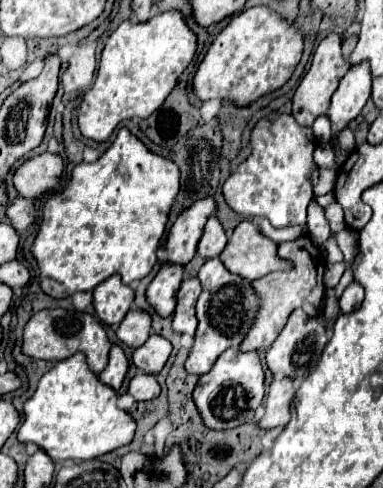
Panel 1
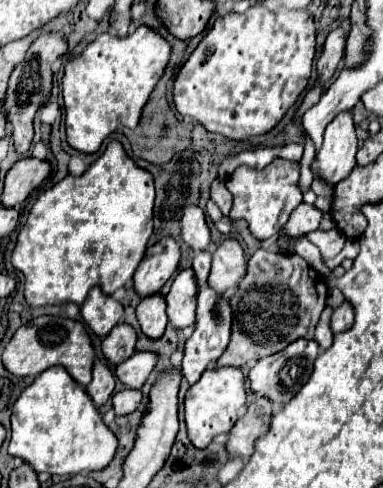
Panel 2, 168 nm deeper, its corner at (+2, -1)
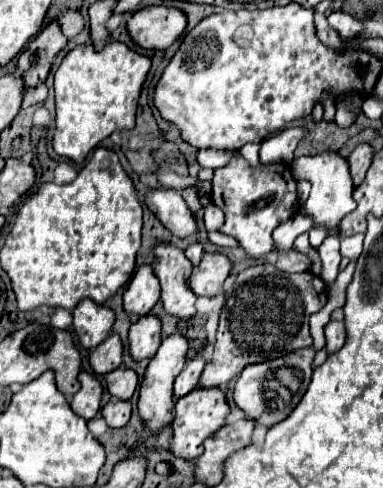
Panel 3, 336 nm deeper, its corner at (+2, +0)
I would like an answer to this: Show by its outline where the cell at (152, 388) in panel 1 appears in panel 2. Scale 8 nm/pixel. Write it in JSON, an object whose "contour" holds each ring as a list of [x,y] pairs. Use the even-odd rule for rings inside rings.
{"contour":[[[123,388],[121,392],[117,392],[113,396],[113,406],[115,406],[115,412],[117,414],[129,414],[133,412],[143,400],[143,392],[141,390],[135,390],[135,388]]]}

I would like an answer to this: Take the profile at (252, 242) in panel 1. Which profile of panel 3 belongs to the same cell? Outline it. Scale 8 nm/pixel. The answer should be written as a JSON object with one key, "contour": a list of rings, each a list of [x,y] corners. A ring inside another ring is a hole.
{"contour":[[[205,253],[193,269],[187,285],[197,297],[215,297],[223,293],[223,283],[231,271],[231,261],[221,253]]]}

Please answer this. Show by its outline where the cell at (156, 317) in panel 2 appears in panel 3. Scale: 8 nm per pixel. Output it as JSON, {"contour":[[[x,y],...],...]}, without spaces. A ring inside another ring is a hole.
{"contour":[[[141,317],[129,329],[129,355],[135,361],[151,359],[161,345],[161,323],[157,317]]]}

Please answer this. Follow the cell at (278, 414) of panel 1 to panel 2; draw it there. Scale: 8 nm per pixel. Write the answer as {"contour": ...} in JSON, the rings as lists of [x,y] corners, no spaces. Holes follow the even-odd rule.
{"contour":[[[259,396],[247,412],[237,420],[237,424],[231,428],[231,438],[227,442],[227,452],[231,456],[251,456],[253,444],[265,434],[265,428],[269,428],[269,420],[273,402],[265,400],[265,396]]]}

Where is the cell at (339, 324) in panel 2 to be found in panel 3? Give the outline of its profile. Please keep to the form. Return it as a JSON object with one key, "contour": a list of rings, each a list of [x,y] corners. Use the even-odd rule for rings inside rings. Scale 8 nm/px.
{"contour":[[[331,321],[325,327],[325,339],[327,339],[327,343],[325,343],[327,353],[329,355],[337,353],[345,343],[345,325],[343,325],[343,321]]]}

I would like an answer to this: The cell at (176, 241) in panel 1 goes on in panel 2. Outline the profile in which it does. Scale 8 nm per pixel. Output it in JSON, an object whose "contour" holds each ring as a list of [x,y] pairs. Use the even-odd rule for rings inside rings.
{"contour":[[[161,238],[147,248],[143,262],[133,276],[133,286],[141,298],[151,296],[163,288],[181,262],[181,246],[177,238]]]}

